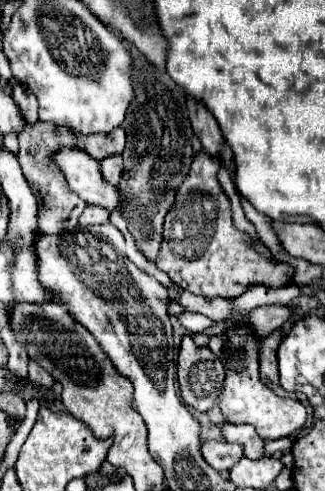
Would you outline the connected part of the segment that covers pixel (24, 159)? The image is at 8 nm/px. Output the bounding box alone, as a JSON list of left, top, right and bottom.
[18,122,86,234]

